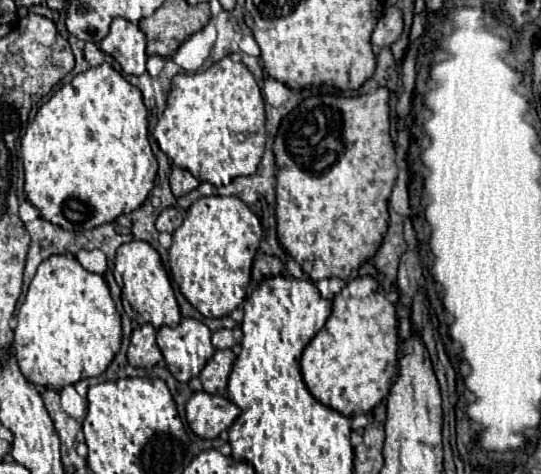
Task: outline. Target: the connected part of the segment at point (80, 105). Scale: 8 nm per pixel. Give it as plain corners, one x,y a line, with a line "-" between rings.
110,64
78,74
42,104
22,138
22,158
28,200
44,220
64,230
86,232
138,210
148,198
158,172
158,162
148,142
148,112
142,102
142,92
126,82

